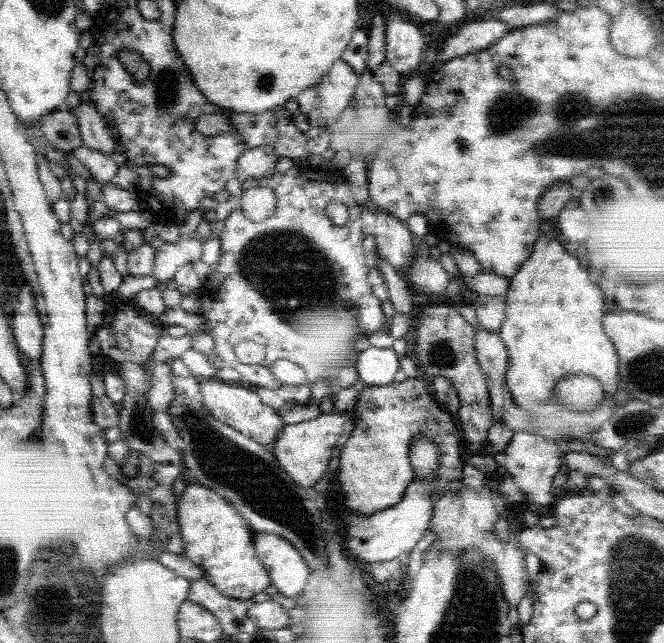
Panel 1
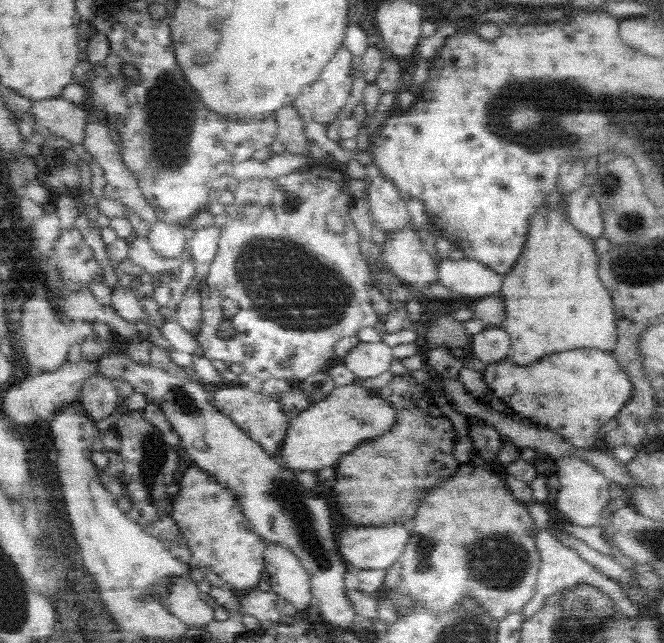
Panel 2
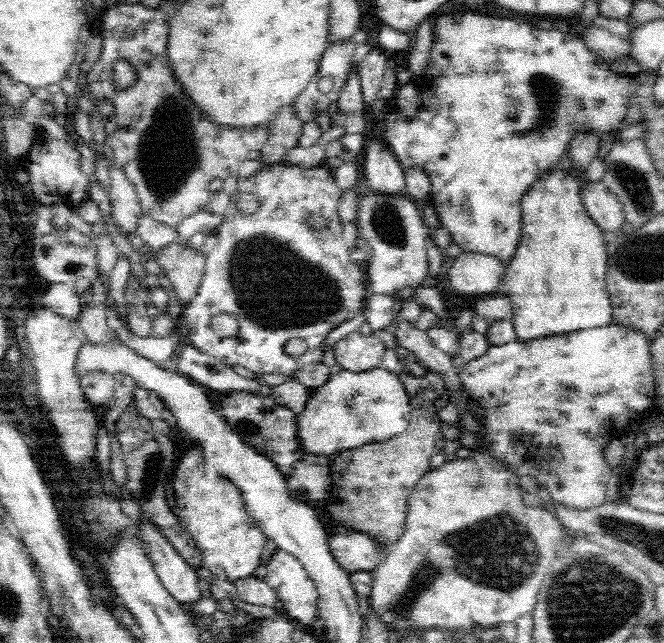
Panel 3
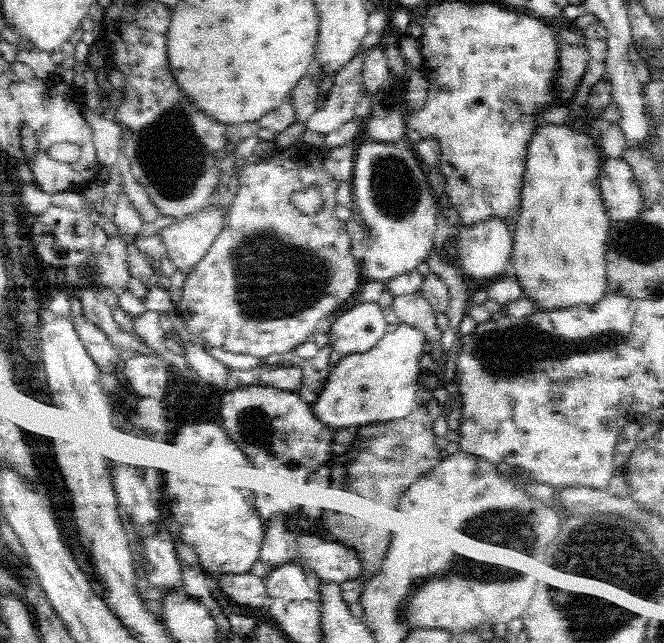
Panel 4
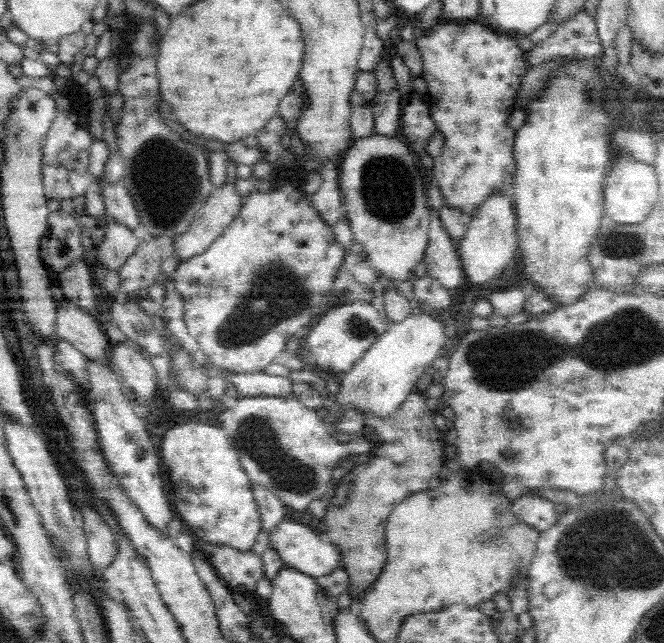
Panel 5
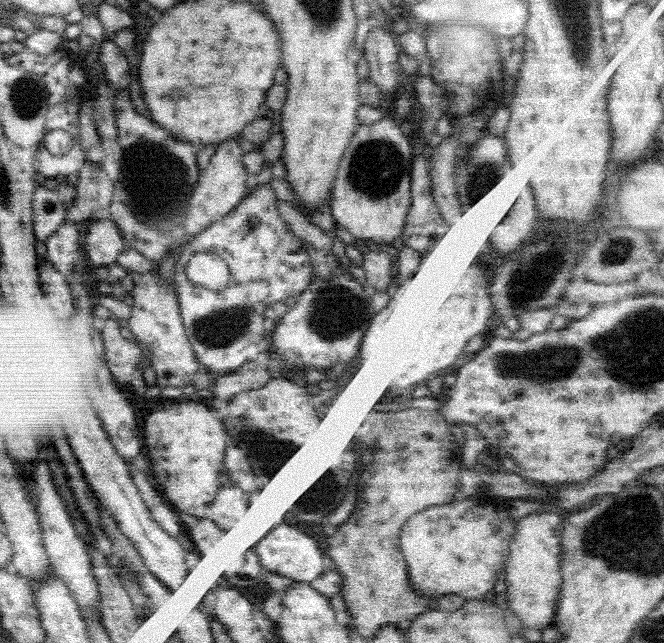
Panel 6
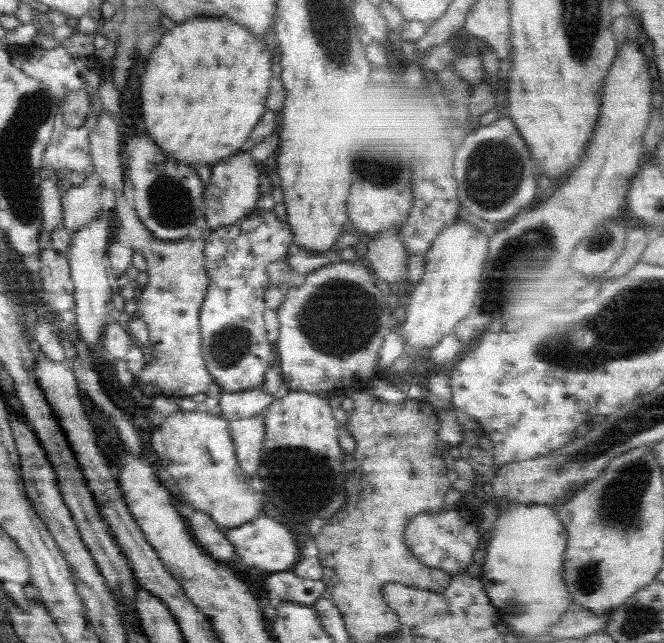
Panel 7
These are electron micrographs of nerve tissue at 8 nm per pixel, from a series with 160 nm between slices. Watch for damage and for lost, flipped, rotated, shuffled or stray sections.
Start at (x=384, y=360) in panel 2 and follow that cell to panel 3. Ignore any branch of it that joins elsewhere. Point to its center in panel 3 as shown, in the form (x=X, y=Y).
(x=357, y=352)

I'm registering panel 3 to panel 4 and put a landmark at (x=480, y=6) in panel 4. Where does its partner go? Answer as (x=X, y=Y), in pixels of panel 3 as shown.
(x=476, y=20)

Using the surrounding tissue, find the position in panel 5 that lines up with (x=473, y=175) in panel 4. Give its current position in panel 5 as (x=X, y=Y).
(x=468, y=190)

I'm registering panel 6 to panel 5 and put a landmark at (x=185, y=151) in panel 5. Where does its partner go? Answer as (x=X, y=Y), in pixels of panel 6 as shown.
(x=175, y=143)

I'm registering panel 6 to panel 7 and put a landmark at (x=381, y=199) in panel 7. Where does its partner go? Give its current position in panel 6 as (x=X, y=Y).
(x=372, y=191)

